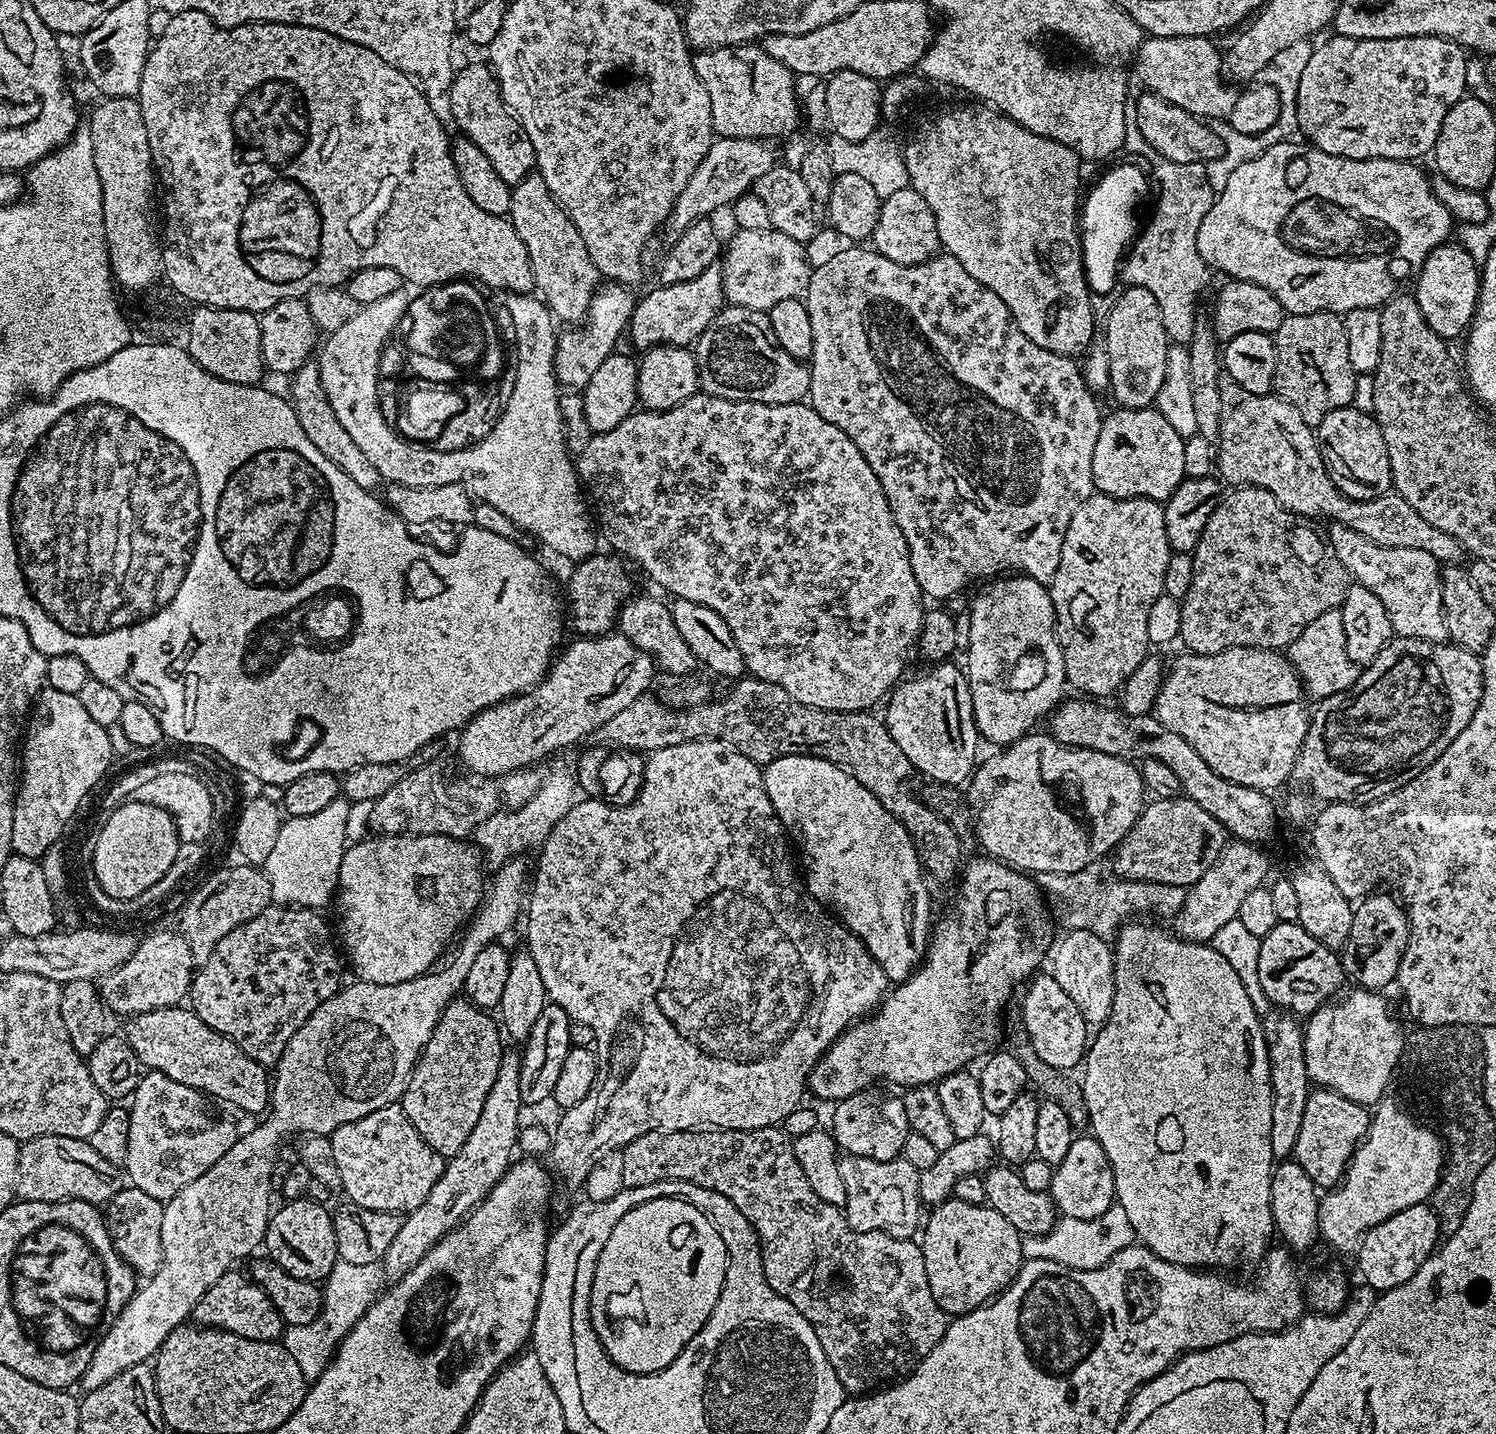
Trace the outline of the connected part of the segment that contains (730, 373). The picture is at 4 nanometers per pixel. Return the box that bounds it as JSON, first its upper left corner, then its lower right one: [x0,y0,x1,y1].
[695,306,811,404]

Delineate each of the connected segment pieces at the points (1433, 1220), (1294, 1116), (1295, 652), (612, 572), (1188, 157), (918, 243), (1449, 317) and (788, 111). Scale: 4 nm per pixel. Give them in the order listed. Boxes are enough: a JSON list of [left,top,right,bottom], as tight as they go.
[[1354,1203,1441,1294],[1263,1010,1310,1161],[1286,608,1362,698],[566,554,634,638],[1134,90,1226,164],[870,186,941,264],[1414,242,1480,342],[692,43,800,141]]

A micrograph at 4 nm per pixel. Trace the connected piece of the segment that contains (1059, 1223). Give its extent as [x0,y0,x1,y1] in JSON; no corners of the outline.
[1021,1202,1136,1270]

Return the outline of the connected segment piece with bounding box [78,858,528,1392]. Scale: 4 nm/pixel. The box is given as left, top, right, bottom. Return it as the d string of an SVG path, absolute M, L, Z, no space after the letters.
M512 859L497 869L487 881L484 896L475 915L465 927L461 935L460 946L456 953L451 953L451 960L446 970L427 971L422 976L415 976L406 982L397 984L365 984L355 982L341 987L332 995L301 1028L286 1046L282 1058L274 1065L274 1075L270 1080L270 1111L257 1128L241 1135L202 1174L202 1178L194 1178L190 1186L178 1190L173 1200L167 1201L162 1214L162 1266L137 1287L135 1294L126 1302L126 1306L118 1314L118 1318L106 1330L106 1334L96 1343L94 1354L80 1375L78 1384L84 1392L98 1390L102 1382L110 1382L110 1378L122 1374L122 1370L130 1370L130 1366L151 1361L156 1352L166 1342L166 1338L176 1328L185 1323L184 1320L195 1313L198 1302L224 1272L229 1271L243 1256L251 1257L255 1248L259 1249L264 1242L268 1218L273 1211L270 1178L272 1169L277 1167L276 1155L280 1152L280 1143L287 1138L288 1132L302 1132L313 1136L328 1136L338 1126L346 1122L354 1122L366 1114L387 1104L395 1104L403 1097L404 1088L408 1085L410 1074L420 1057L420 1051L430 1042L430 1034L434 1034L434 1026L438 1026L438 1018L448 1009L448 1003L459 997L464 991L466 974L474 957L489 944L495 943L516 922L518 914L524 906L524 895L528 882L528 873L521 859Z

